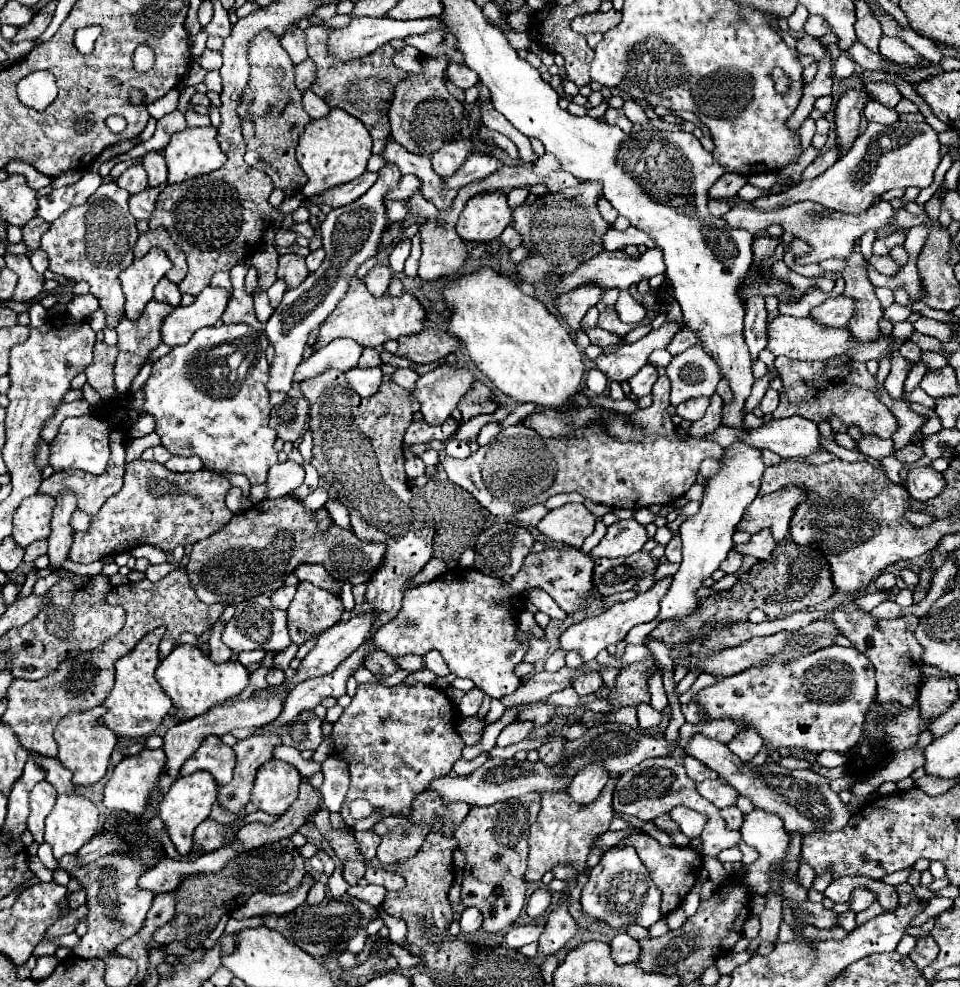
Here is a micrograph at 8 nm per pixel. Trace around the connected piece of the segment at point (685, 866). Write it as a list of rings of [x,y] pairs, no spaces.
[[[641,833],[641,835],[631,835],[631,837],[623,839],[619,845],[633,845],[633,847],[637,849],[639,859],[643,861],[643,865],[647,867],[647,871],[649,871],[651,877],[653,877],[653,883],[655,883],[655,885],[661,889],[661,893],[663,893],[663,903],[661,903],[663,915],[675,911],[675,909],[683,903],[685,895],[687,895],[687,893],[691,891],[691,887],[697,883],[697,877],[699,877],[699,873],[701,873],[701,869],[703,869],[703,855],[701,855],[697,849],[693,849],[693,847],[675,847],[675,845],[663,847],[663,845],[659,845],[651,835],[645,835],[645,833]]]

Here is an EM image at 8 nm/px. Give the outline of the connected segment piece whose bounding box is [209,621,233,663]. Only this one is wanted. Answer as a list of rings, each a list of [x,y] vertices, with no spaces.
[[[217,621],[211,629],[211,637],[209,637],[209,647],[211,647],[211,661],[215,663],[227,663],[231,659],[231,649],[227,649],[227,645],[223,645],[221,641],[221,631],[223,631],[223,623]]]

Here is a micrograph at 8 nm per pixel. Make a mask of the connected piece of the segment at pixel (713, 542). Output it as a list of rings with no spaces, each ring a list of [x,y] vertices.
[[[737,441],[735,445],[729,445],[725,449],[725,457],[721,457],[719,463],[721,463],[721,469],[707,479],[707,489],[705,489],[699,513],[681,523],[679,535],[683,541],[683,561],[679,571],[673,575],[673,583],[669,591],[661,601],[661,611],[657,617],[659,621],[681,619],[699,607],[701,599],[695,597],[695,591],[701,587],[701,581],[705,577],[711,577],[711,573],[721,565],[721,561],[733,549],[735,527],[741,521],[749,503],[759,493],[761,475],[765,471],[759,449],[751,445],[741,445]]]

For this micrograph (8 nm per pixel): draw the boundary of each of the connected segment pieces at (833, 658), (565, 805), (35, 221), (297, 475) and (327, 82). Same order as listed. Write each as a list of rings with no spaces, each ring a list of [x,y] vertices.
[[[831,645],[831,647],[819,649],[807,657],[801,657],[797,661],[791,661],[787,665],[769,663],[763,669],[751,667],[743,673],[725,677],[721,681],[717,681],[715,685],[697,693],[697,697],[693,701],[705,709],[705,713],[707,713],[705,721],[731,717],[739,723],[747,723],[749,727],[753,727],[761,733],[763,741],[771,749],[801,747],[801,749],[821,753],[821,751],[843,751],[843,747],[851,749],[859,743],[861,733],[863,733],[865,713],[869,711],[869,705],[875,699],[875,695],[877,695],[875,669],[873,669],[871,661],[853,647]]]
[[[609,779],[603,787],[601,795],[591,805],[577,805],[565,791],[559,793],[543,793],[541,795],[541,813],[537,823],[531,825],[529,833],[529,859],[527,859],[527,881],[541,881],[543,873],[553,869],[555,865],[563,865],[563,861],[571,861],[577,871],[583,871],[587,865],[587,855],[597,835],[609,831],[609,821],[613,819],[611,795],[617,779]]]
[[[33,217],[31,221],[27,221],[27,225],[23,227],[23,241],[29,247],[29,253],[39,249],[39,241],[43,237],[43,233],[49,229],[51,225],[47,221],[43,221],[41,217]]]
[[[293,461],[287,463],[277,463],[269,473],[267,473],[267,497],[275,499],[275,497],[283,497],[289,495],[293,489],[297,489],[303,483],[305,471],[303,467],[299,467]]]
[[[309,27],[305,29],[307,35],[307,49],[309,49],[309,57],[315,61],[317,65],[317,81],[313,85],[313,93],[317,93],[321,99],[327,101],[329,107],[339,107],[345,109],[349,115],[357,117],[371,133],[373,139],[373,153],[381,153],[385,147],[385,141],[389,139],[389,119],[387,119],[387,111],[389,111],[389,103],[393,101],[393,93],[395,87],[401,79],[407,77],[405,71],[397,69],[391,61],[391,57],[395,55],[395,49],[391,45],[383,45],[379,49],[375,49],[371,55],[359,59],[359,61],[351,61],[351,63],[339,63],[333,61],[327,55],[327,27]]]

